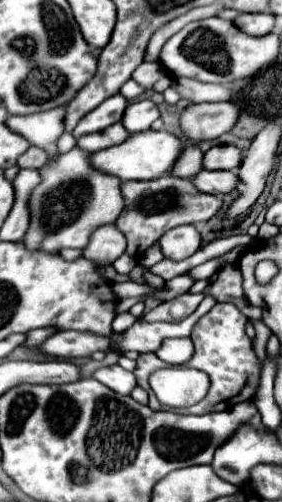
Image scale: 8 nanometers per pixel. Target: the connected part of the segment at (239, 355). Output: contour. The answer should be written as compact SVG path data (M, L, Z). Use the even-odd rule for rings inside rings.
M217 303L205 317L197 321L191 333L191 341L195 345L195 355L189 363L183 367L199 369L205 371L211 379L207 395L191 405L191 407L171 407L175 413L183 415L205 415L217 409L217 405L233 405L241 401L251 401L257 387L259 387L259 377L261 377L261 363L253 351L253 343L245 333L245 323L247 317L233 305L233 303Z

